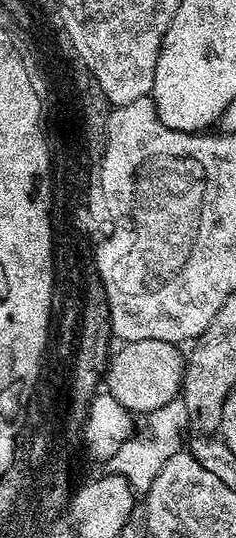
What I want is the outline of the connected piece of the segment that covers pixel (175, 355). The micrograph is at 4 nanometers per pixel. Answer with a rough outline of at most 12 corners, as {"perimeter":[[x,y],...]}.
{"perimeter":[[130,340],[104,378],[119,406],[148,414],[178,399],[178,345]]}

